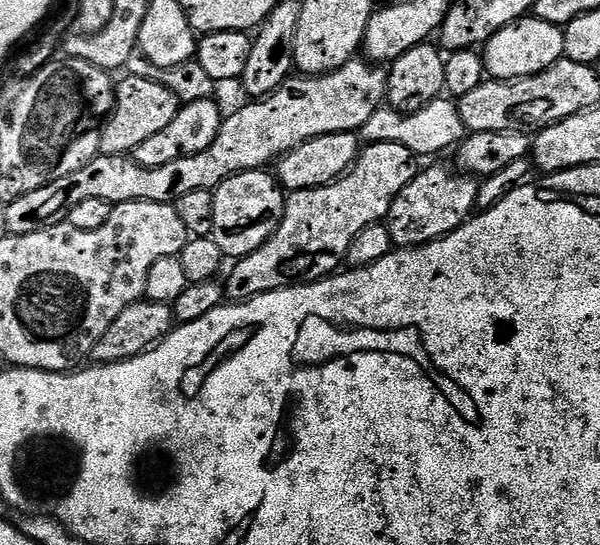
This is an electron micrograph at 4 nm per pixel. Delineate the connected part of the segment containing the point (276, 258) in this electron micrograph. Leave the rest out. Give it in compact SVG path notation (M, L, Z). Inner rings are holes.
M395 142L365 144L357 163L334 184L288 193L283 222L279 222L275 234L271 234L271 238L267 238L267 242L263 242L259 250L240 257L234 263L237 265L230 270L229 277L228 272L224 277L226 297L233 302L250 300L259 294L283 290L296 284L313 284L316 280L334 275L345 264L345 255L351 242L355 242L355 234L359 234L359 230L367 230L367 226L382 223L388 217L391 206L403 190L403 186L413 181L418 171L418 157L411 150L407 150L407 146Z

